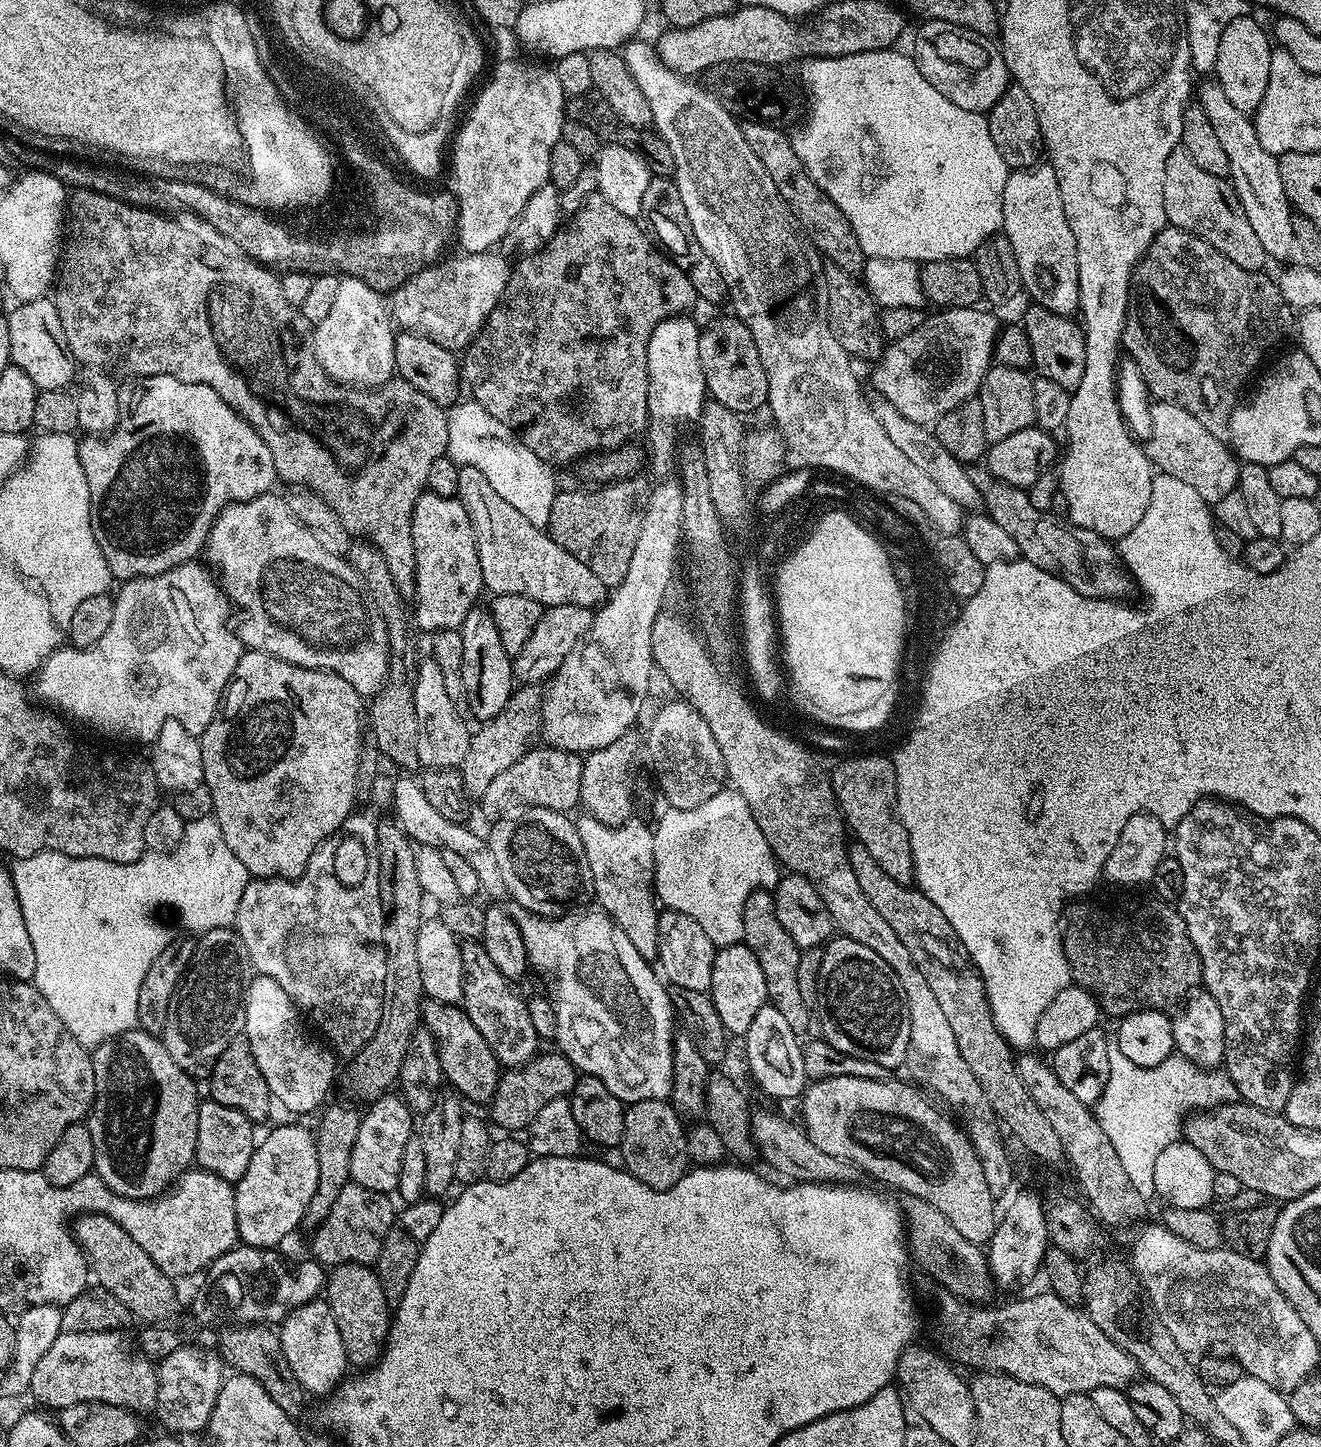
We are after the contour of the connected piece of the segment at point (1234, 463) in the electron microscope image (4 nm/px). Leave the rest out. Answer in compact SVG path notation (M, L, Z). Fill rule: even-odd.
M1153 401L1150 405L1153 434L1145 452L1160 471L1189 483L1210 506L1239 487L1240 464L1221 437L1211 434L1189 411L1175 401Z

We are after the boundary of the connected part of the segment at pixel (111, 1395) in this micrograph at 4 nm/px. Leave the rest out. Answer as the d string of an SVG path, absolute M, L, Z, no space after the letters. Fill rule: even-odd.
M119 1331L61 1334L54 1338L54 1346L34 1369L31 1395L40 1400L97 1400L129 1408L137 1414L151 1413L158 1394L157 1365L137 1349L124 1344Z

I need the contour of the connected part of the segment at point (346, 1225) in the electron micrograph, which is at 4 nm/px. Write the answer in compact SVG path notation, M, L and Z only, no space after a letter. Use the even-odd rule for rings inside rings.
M348 1183L342 1186L342 1194L330 1206L330 1214L326 1214L323 1222L316 1225L312 1236L311 1255L323 1266L338 1264L375 1265L378 1250L382 1250L382 1242L386 1242L386 1234L391 1232L397 1219L397 1209L392 1209L391 1195L374 1190L366 1190L366 1186Z

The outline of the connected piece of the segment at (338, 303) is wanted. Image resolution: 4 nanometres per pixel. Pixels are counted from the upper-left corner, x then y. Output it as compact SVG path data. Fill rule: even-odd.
M340 276L333 306L328 317L315 325L312 341L318 362L339 384L350 384L353 388L378 388L396 376L394 320L381 293L358 278Z

